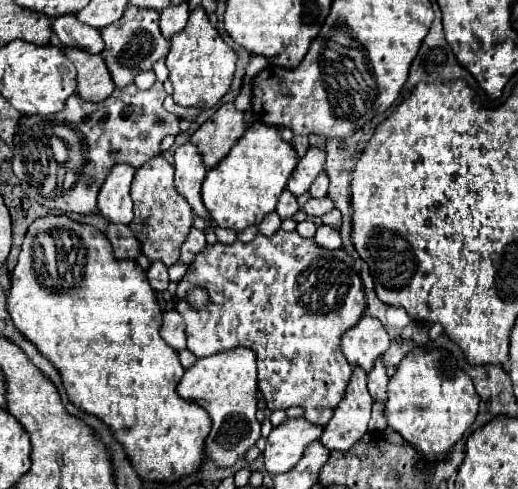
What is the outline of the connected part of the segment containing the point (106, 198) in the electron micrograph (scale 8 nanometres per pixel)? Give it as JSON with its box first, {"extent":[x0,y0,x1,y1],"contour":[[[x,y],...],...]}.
{"extent":[98,163,136,225],"contour":[[[118,163],[112,167],[106,177],[100,195],[98,195],[98,211],[112,223],[128,225],[132,221],[132,199],[130,187],[136,169],[128,163]]]}

